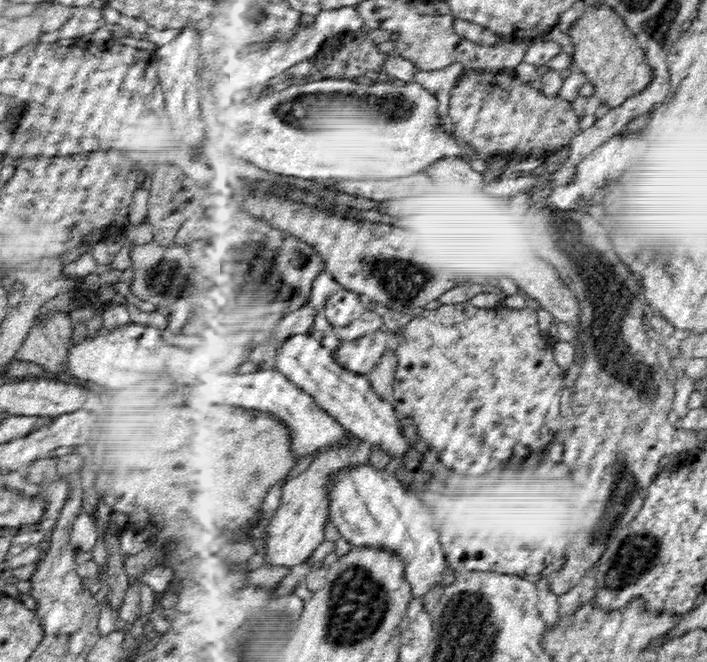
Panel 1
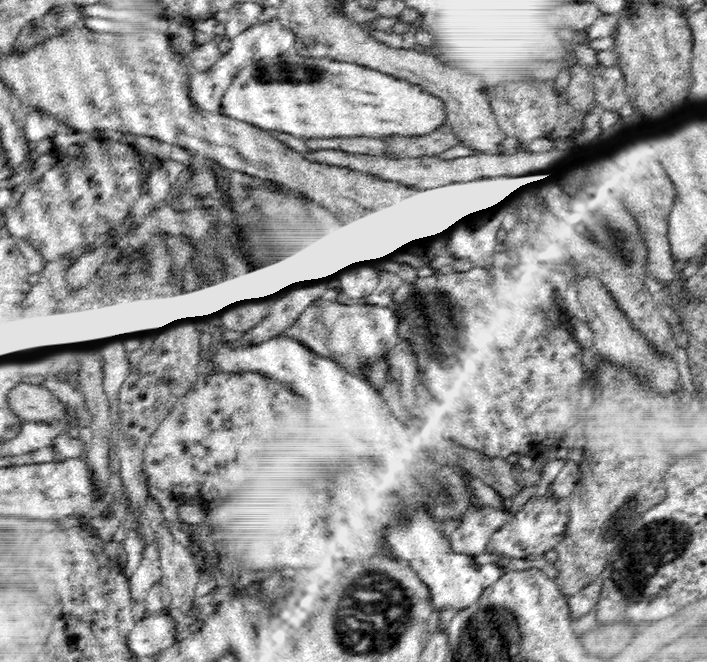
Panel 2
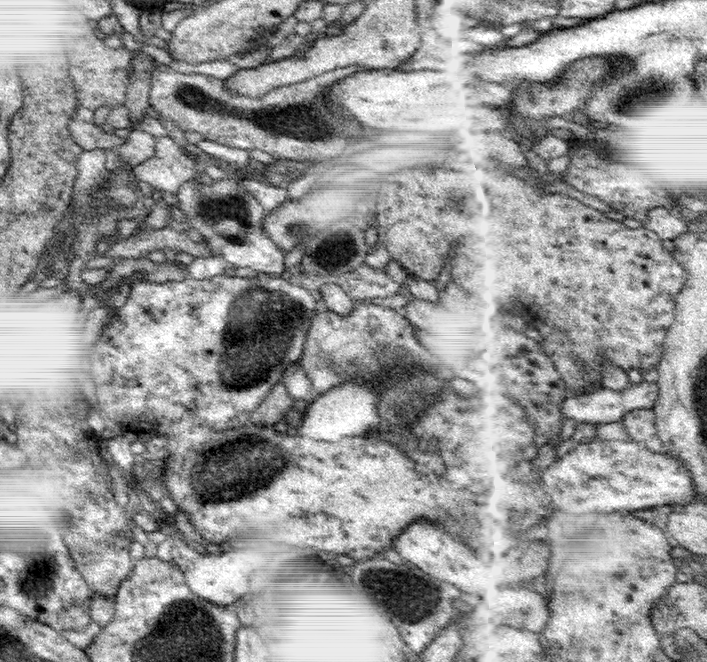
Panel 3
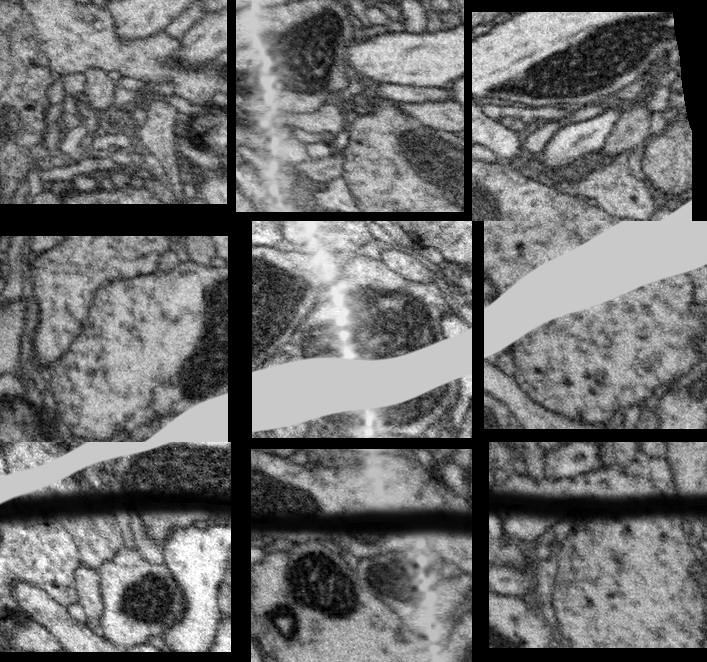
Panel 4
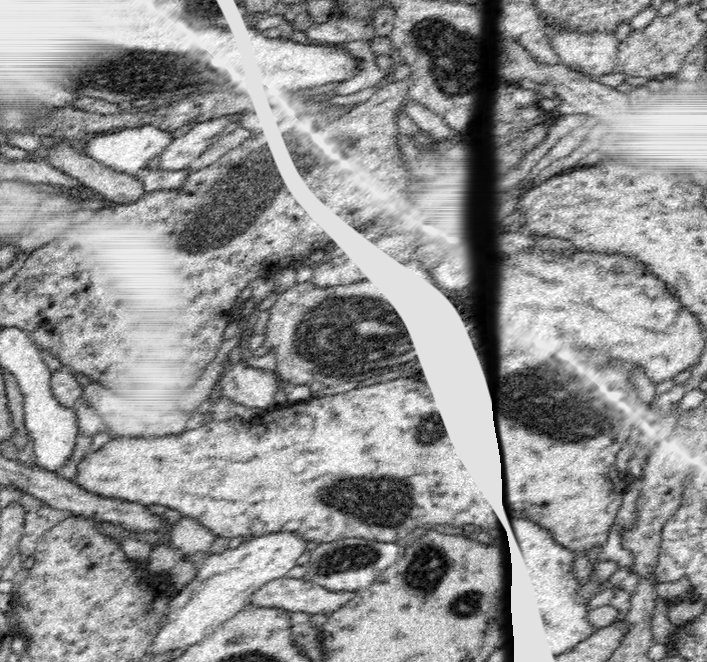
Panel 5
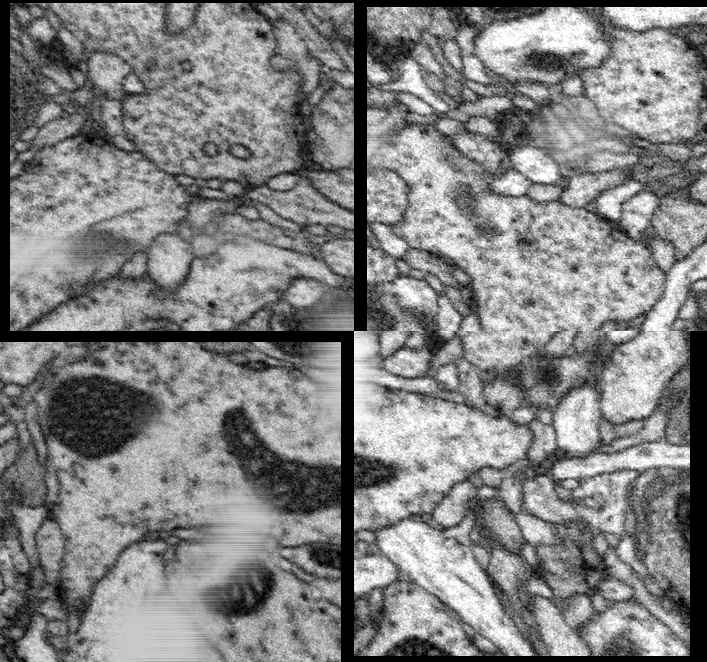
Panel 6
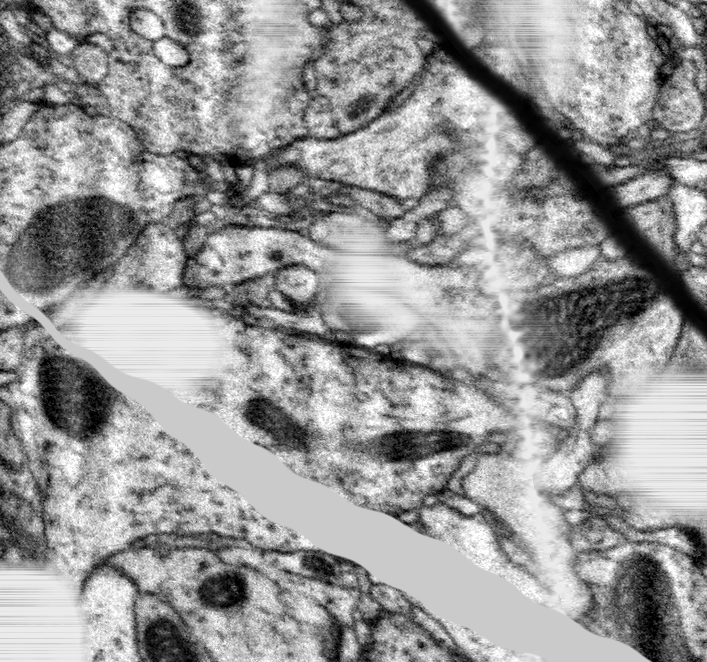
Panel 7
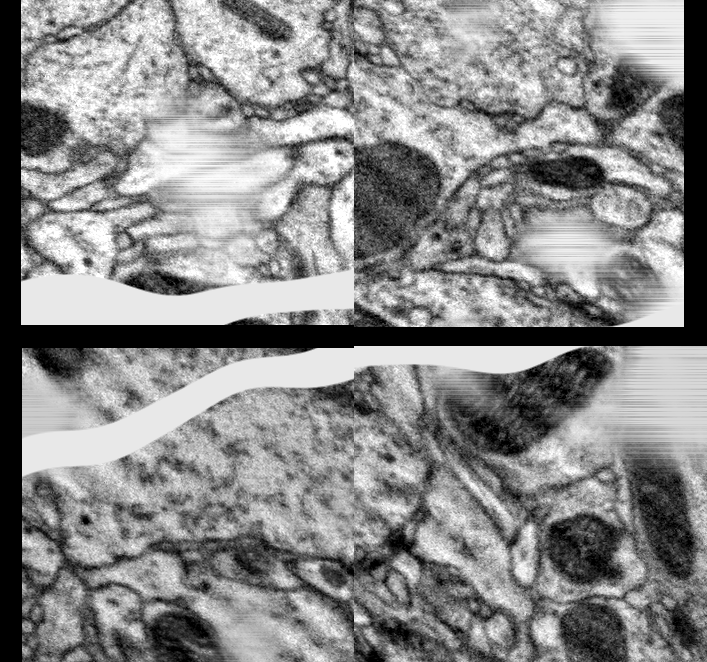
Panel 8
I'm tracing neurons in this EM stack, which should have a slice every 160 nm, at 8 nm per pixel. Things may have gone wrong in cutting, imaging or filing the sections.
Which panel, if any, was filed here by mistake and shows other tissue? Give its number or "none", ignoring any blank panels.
none

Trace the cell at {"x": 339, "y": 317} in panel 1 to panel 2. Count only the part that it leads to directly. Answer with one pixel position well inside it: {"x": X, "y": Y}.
{"x": 355, "y": 279}

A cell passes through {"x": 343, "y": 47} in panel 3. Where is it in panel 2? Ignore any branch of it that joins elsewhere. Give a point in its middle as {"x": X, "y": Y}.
{"x": 302, "y": 9}

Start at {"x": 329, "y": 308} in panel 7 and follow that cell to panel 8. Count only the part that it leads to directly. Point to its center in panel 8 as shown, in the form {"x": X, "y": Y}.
{"x": 655, "y": 258}

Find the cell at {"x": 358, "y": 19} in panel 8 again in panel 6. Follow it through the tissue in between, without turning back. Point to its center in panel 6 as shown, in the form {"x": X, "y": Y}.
{"x": 107, "y": 71}

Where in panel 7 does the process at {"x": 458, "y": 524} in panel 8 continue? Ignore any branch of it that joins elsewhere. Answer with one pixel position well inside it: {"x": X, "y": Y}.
{"x": 509, "y": 487}

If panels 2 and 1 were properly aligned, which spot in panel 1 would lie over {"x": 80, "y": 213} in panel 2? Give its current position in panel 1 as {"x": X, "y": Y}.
{"x": 72, "y": 206}

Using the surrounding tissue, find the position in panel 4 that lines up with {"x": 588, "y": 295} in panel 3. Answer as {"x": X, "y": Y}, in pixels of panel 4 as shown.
{"x": 609, "y": 321}

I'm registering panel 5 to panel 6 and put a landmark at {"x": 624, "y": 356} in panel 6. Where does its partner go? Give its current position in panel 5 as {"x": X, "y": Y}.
{"x": 36, "y": 371}

